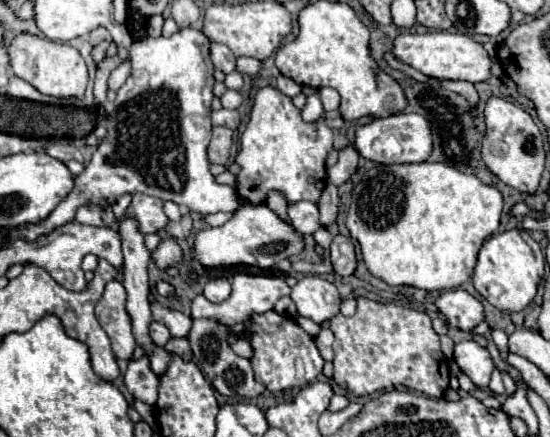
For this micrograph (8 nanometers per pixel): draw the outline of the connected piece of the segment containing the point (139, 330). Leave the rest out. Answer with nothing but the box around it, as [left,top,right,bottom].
[120,218,170,376]

